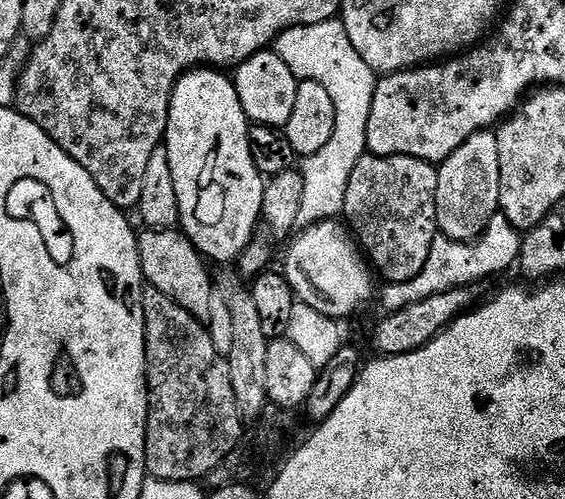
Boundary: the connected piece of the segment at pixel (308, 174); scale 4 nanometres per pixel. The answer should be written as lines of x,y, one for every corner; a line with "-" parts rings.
303,31
291,41
289,64
303,81
317,83
329,93
335,108
333,139
312,157
302,158
301,172
305,179
305,199
301,211
311,223
338,218
345,207
345,187
349,187
349,175
353,167
367,153
367,128
369,111
377,88
377,74
357,55
346,33
336,31

